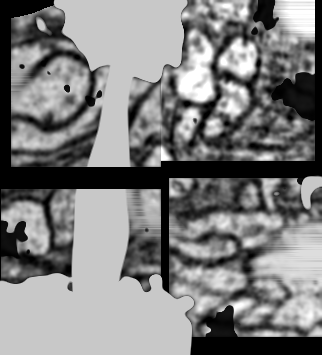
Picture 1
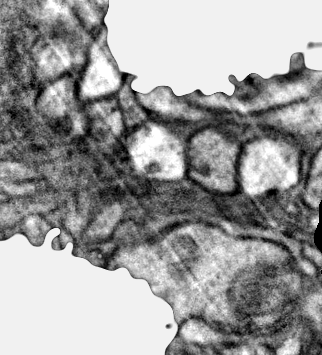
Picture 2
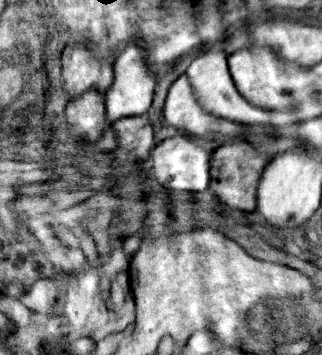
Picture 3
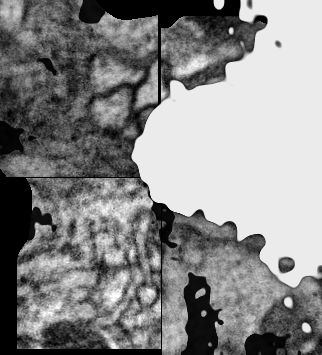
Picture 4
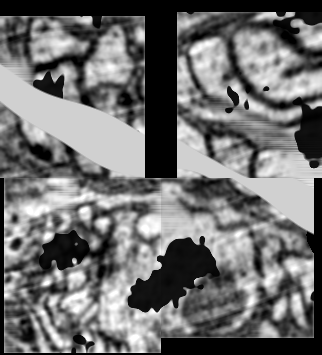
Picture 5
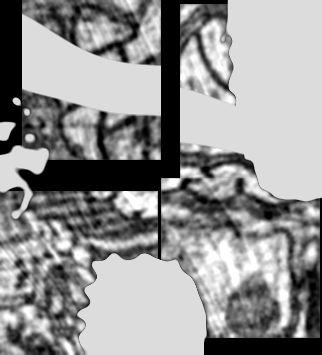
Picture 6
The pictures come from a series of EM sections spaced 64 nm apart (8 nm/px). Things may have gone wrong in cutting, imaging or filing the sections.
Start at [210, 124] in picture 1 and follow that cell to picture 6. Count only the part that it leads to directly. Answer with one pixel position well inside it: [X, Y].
[81, 130]

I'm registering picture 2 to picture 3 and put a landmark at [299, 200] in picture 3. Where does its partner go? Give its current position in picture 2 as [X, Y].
[278, 179]

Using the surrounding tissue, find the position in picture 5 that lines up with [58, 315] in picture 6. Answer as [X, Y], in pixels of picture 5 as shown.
[40, 282]

